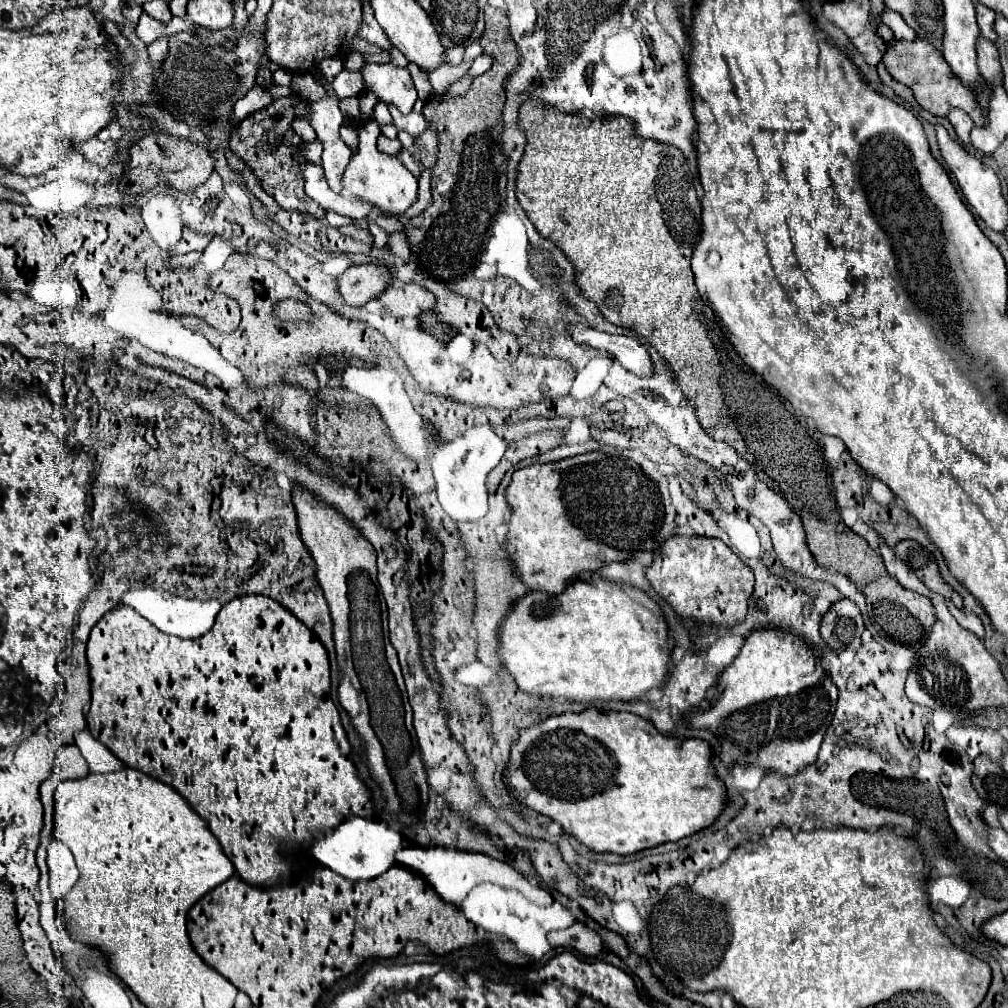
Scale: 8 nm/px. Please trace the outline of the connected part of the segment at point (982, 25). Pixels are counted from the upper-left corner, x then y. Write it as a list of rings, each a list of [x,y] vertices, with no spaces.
[[[977,3],[977,25],[981,29],[981,35],[985,35],[991,41],[997,39],[993,23],[995,23],[995,13],[989,11],[989,7],[985,7],[983,3]]]

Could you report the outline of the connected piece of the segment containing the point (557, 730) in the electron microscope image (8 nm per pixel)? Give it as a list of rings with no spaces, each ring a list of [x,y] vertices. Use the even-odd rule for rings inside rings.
[[[587,709],[583,713],[553,715],[545,721],[541,721],[539,725],[533,725],[531,729],[521,731],[519,741],[511,749],[511,761],[509,761],[503,777],[505,777],[507,785],[513,789],[513,793],[517,795],[517,799],[521,803],[525,803],[527,807],[533,807],[537,813],[549,815],[557,823],[561,823],[565,833],[577,837],[589,849],[593,849],[597,853],[611,851],[611,853],[617,853],[617,855],[631,855],[631,853],[637,853],[637,851],[643,851],[643,849],[649,849],[649,847],[657,847],[657,845],[667,843],[667,841],[679,841],[683,837],[689,837],[689,835],[713,825],[713,821],[721,815],[721,811],[727,805],[727,789],[725,789],[725,783],[717,777],[715,767],[711,765],[711,757],[713,757],[711,747],[703,739],[665,737],[653,727],[653,723],[649,723],[649,719],[641,719],[633,713]]]

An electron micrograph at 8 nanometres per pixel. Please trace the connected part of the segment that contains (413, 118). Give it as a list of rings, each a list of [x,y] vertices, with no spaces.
[[[393,107],[393,119],[397,127],[403,127],[409,135],[415,135],[415,137],[421,135],[429,127],[429,121],[423,117],[423,113],[417,113],[417,111],[403,115],[401,111],[397,111],[397,107]]]

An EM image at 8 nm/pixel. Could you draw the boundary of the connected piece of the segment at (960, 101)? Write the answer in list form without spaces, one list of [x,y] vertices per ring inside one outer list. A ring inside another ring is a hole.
[[[915,39],[915,41],[897,41],[895,45],[887,47],[887,53],[883,57],[883,63],[887,67],[887,71],[893,75],[893,79],[905,83],[907,87],[913,89],[917,103],[931,111],[933,115],[939,117],[947,117],[947,113],[955,107],[967,111],[973,119],[977,127],[985,125],[985,115],[983,109],[977,103],[975,93],[965,87],[951,71],[949,63],[945,63],[945,57],[941,55],[941,51],[937,51],[935,47],[929,47],[929,43],[925,43],[923,39]]]

